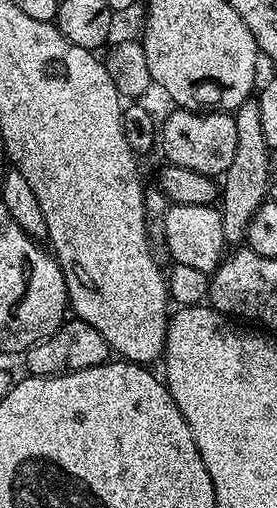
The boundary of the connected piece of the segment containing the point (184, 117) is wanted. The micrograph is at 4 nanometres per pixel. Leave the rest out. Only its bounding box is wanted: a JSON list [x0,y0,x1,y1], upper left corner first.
[160,107,236,177]

